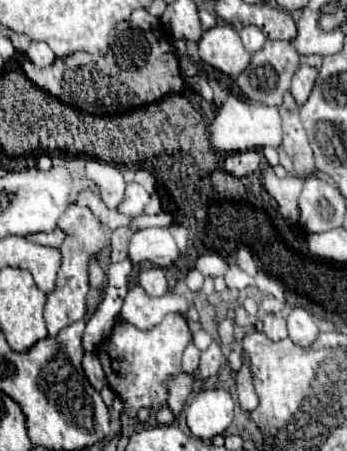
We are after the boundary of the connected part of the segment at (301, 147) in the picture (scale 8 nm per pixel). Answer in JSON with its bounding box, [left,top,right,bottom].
[278,93,314,175]

